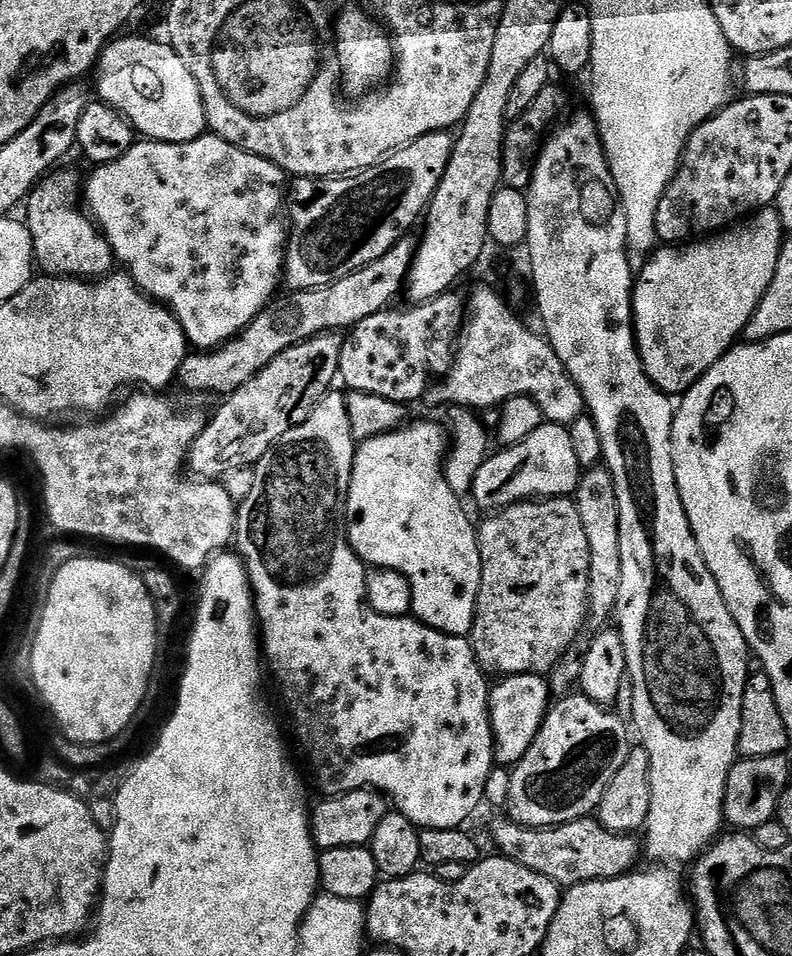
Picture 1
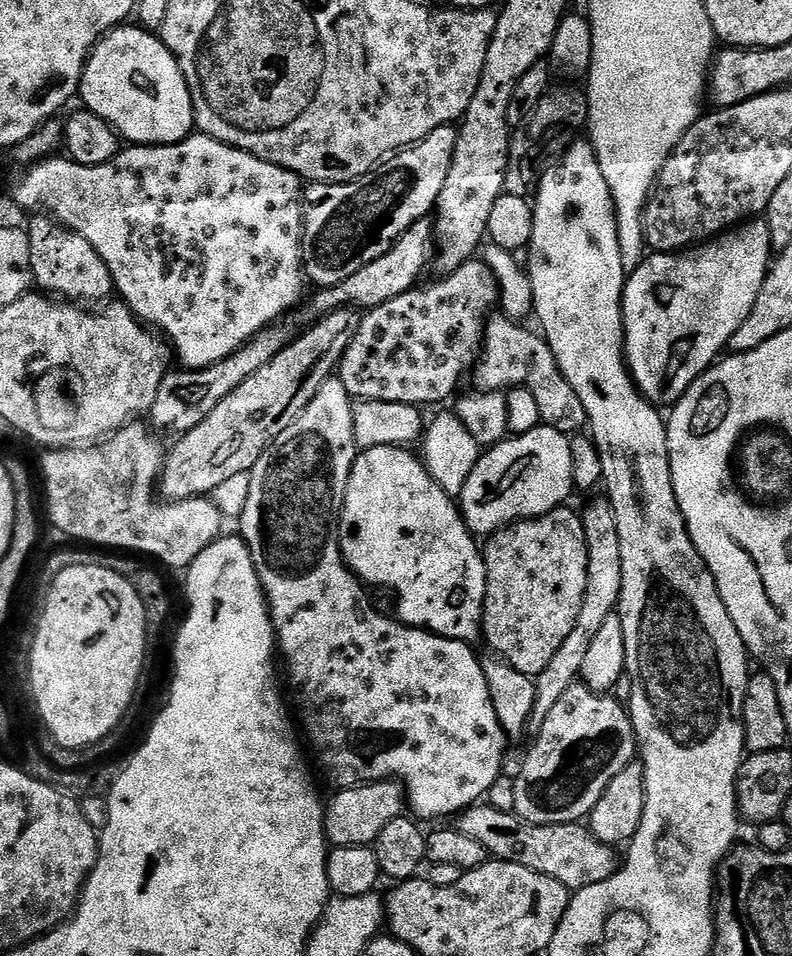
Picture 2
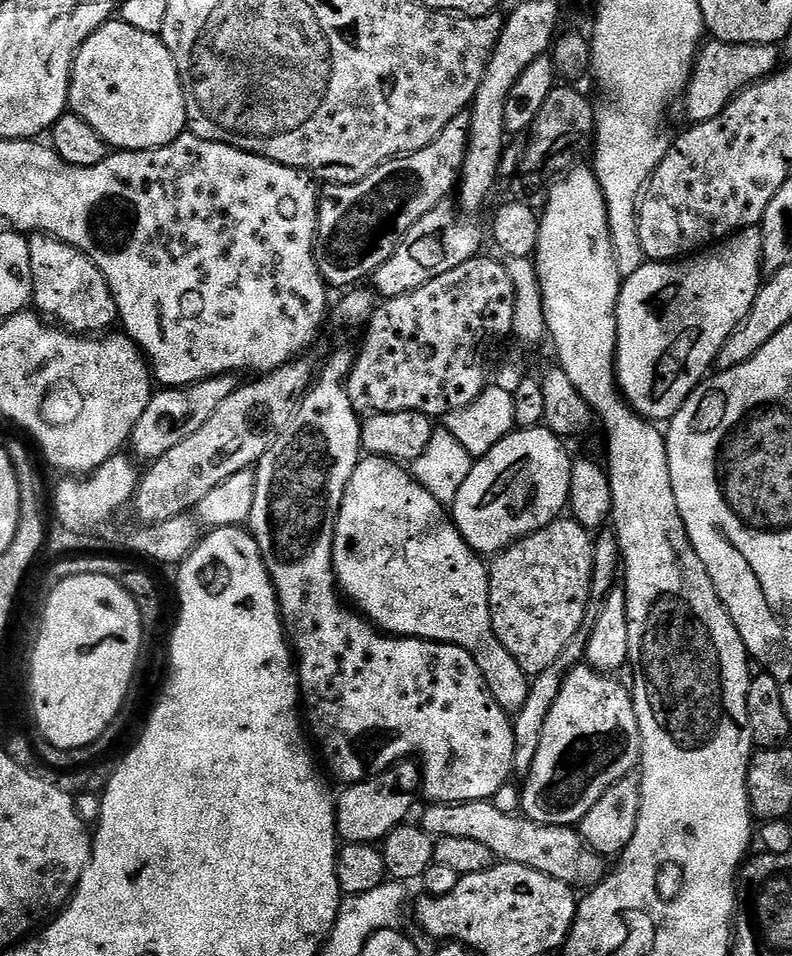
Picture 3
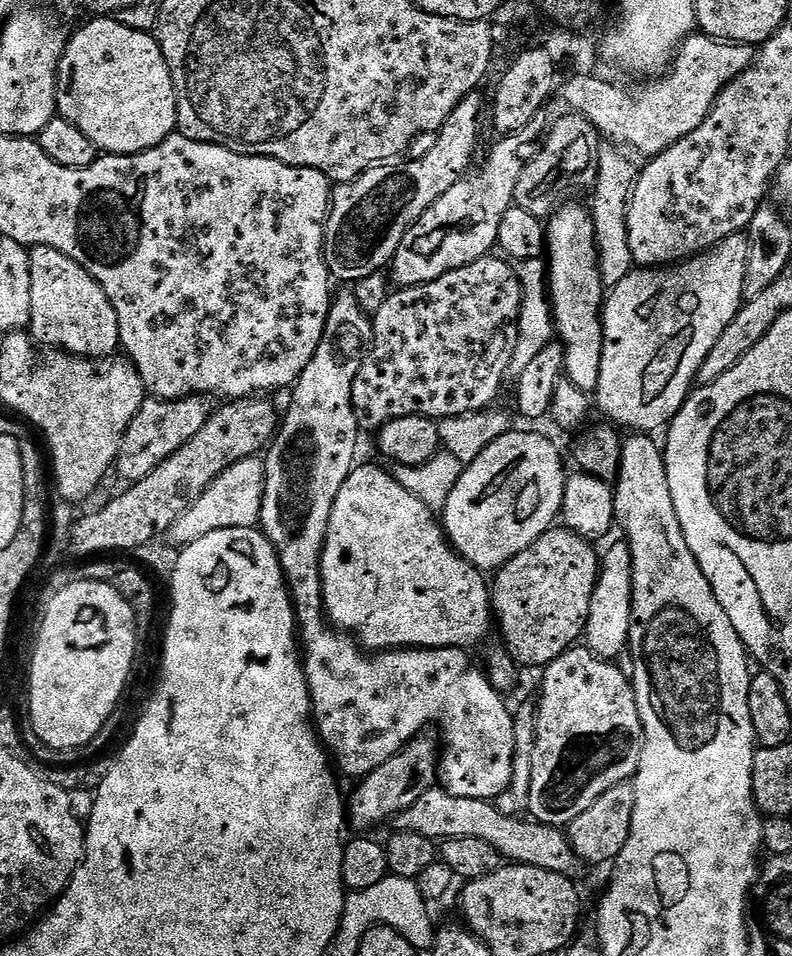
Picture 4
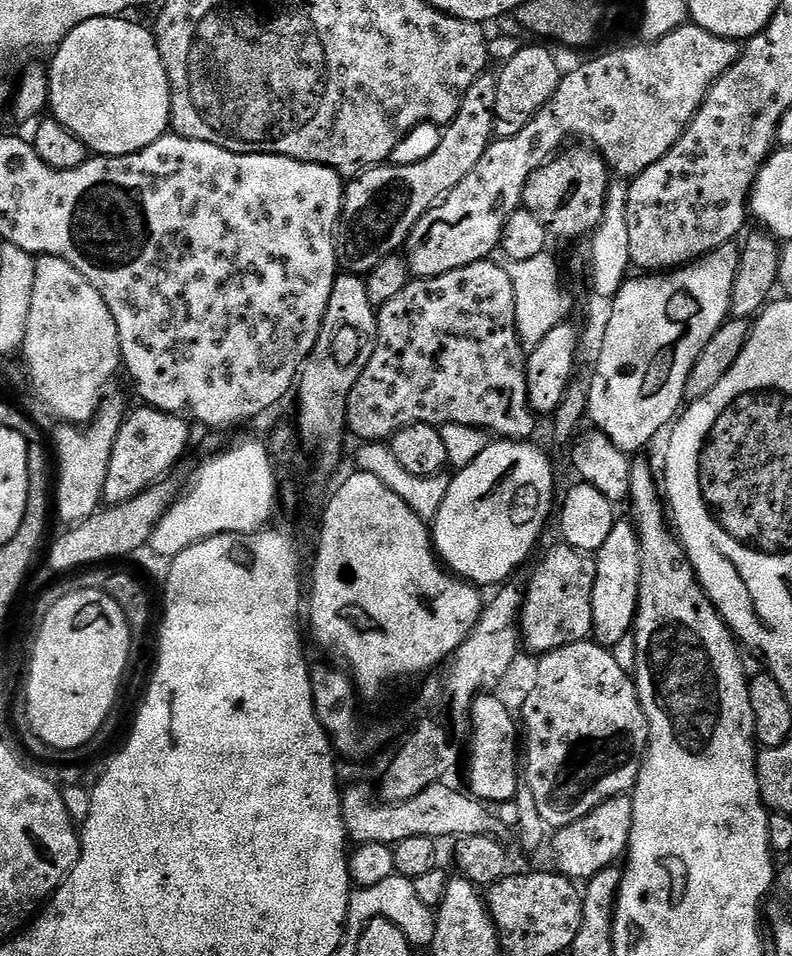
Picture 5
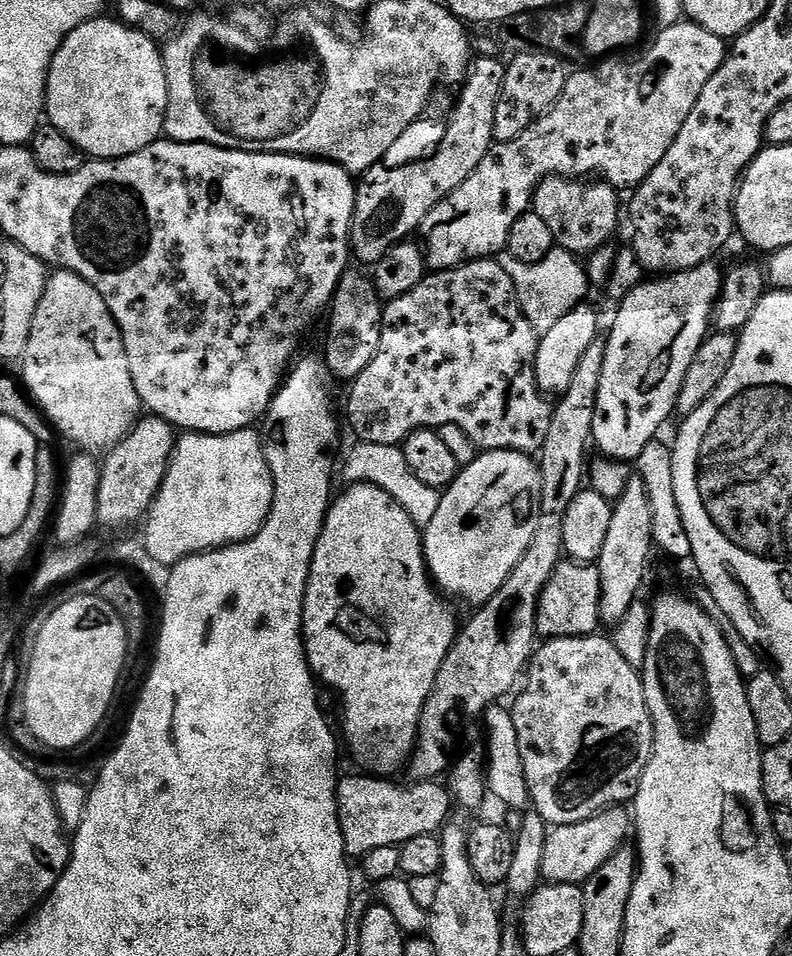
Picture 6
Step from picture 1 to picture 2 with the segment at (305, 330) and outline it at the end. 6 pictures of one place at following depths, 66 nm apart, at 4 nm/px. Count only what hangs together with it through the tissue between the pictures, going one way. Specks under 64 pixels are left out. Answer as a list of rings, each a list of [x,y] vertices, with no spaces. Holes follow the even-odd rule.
[[[425,218],[414,222],[414,226],[410,226],[410,230],[406,230],[406,234],[402,234],[402,238],[398,238],[394,247],[382,254],[378,262],[362,266],[358,274],[350,274],[350,278],[346,278],[341,284],[335,284],[332,288],[320,288],[317,296],[307,301],[306,309],[308,308],[312,318],[319,318],[346,307],[367,310],[382,306],[417,287],[421,283],[420,275],[427,270],[428,264],[430,268],[437,251],[433,221]],[[273,326],[261,332],[250,343],[244,344],[234,354],[230,354],[230,358],[214,362],[214,366],[169,371],[162,386],[158,388],[158,398],[154,398],[150,413],[151,427],[160,434],[183,434],[194,430],[198,422],[206,422],[210,410],[214,410],[214,406],[218,406],[218,402],[222,402],[226,394],[234,394],[234,390],[238,390],[238,386],[242,386],[242,382],[246,382],[250,374],[258,374],[258,370],[262,370],[262,366],[266,366],[266,362],[277,356],[288,343],[290,336],[287,336],[280,326]]]

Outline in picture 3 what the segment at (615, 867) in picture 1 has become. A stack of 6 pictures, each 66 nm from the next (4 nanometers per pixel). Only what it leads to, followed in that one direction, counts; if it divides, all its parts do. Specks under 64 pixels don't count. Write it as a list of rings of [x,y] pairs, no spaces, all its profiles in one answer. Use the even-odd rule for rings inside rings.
[[[475,800],[461,804],[429,803],[427,807],[424,817],[419,817],[418,823],[424,832],[433,838],[470,838],[473,842],[482,842],[482,846],[487,846],[494,853],[497,861],[526,866],[530,870],[538,870],[550,878],[558,878],[558,882],[566,882],[573,890],[581,890],[580,888],[591,890],[606,875],[605,861],[581,838],[575,827],[563,824],[539,824],[523,814],[515,816],[502,814],[502,810],[498,810],[498,806],[494,806],[491,800]]]

